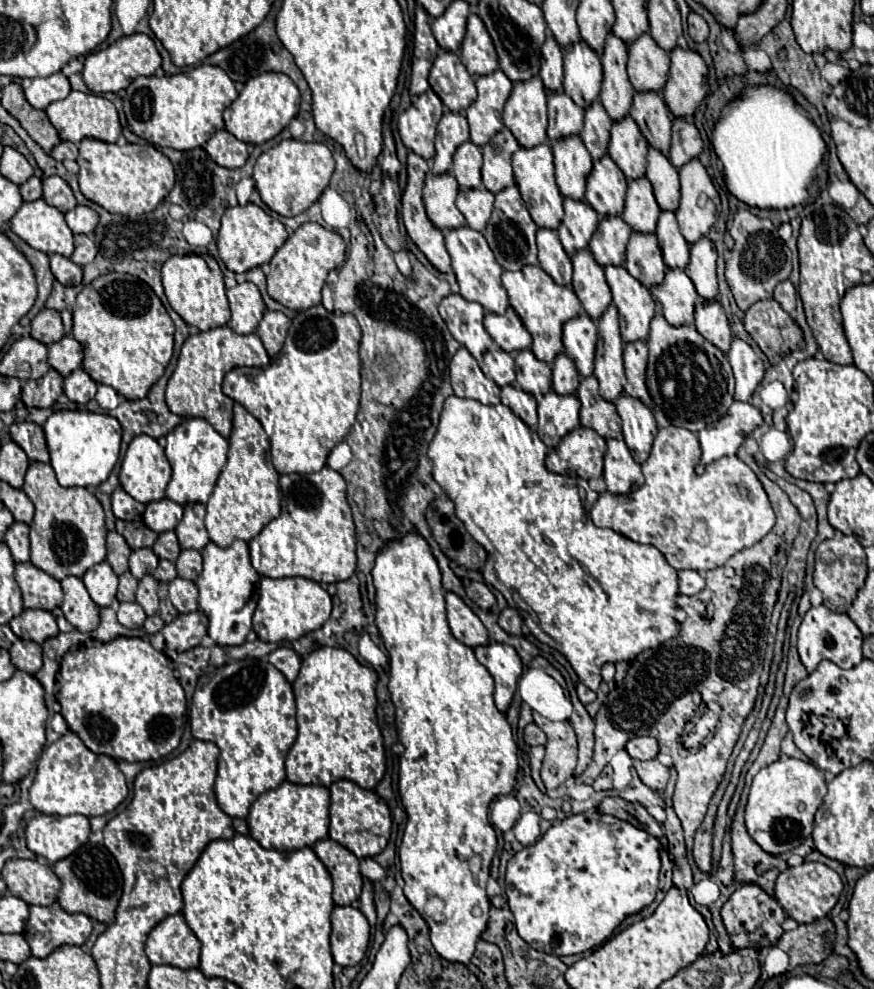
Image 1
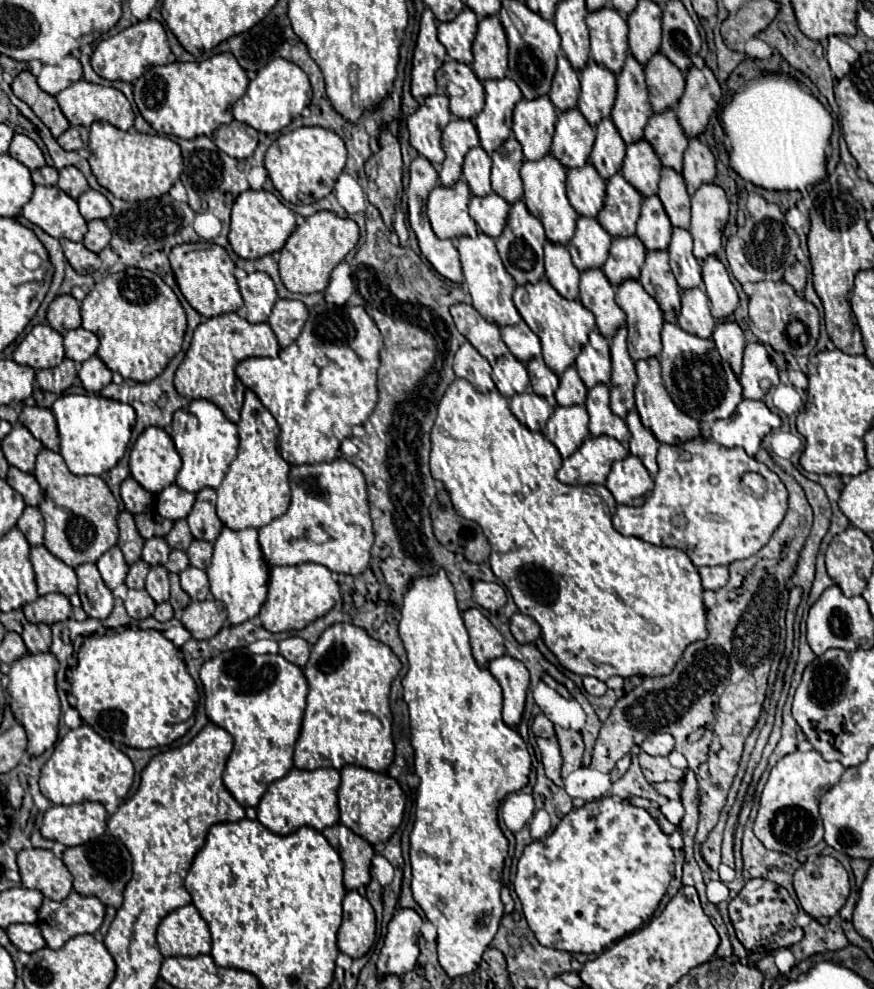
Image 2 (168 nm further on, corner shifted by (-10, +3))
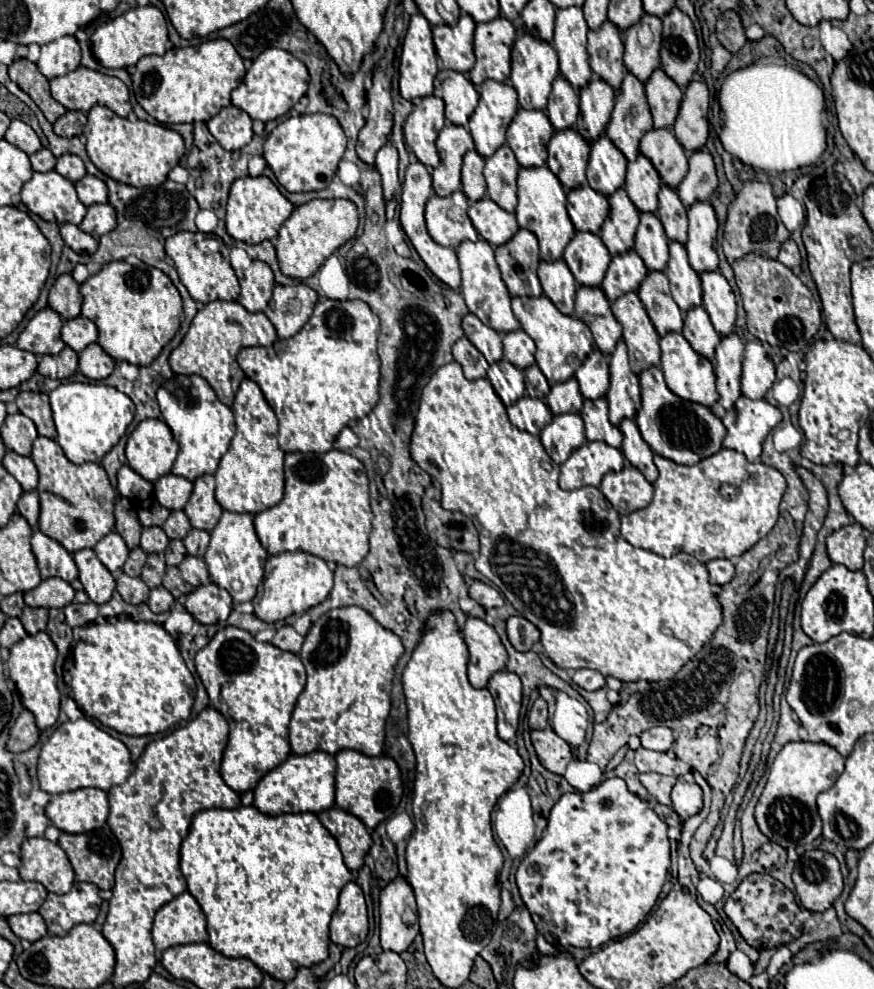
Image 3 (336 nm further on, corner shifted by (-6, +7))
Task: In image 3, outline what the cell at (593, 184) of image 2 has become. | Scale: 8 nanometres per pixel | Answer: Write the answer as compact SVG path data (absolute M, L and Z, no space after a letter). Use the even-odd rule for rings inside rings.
M580 186L568 192L567 201L567 212L575 229L600 234L602 222L608 216L608 198L590 186Z

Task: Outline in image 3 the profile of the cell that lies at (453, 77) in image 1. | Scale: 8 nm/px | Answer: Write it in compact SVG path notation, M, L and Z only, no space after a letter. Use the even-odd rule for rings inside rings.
M440 70L436 74L436 80L434 80L434 94L440 96L446 104L446 118L456 124L456 126L468 126L468 118L472 116L476 104L478 104L478 92L474 88L474 84L460 72L454 72L454 70Z

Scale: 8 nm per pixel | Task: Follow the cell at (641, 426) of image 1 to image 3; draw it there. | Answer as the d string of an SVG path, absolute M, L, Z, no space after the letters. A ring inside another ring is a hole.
M626 418L626 420L620 424L620 432L622 432L622 436L624 436L624 440L622 440L622 454L624 454L624 458L626 458L634 468L638 468L648 482L654 482L654 480L658 478L658 470L656 470L656 466L654 466L654 462L652 462L652 456L654 456L654 454L652 454L650 446L642 440L636 422Z

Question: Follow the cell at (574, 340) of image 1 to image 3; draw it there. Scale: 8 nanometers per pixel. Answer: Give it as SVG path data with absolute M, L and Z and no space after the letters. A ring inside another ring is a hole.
M594 350L584 364L576 370L576 380L580 384L580 392L588 400L596 400L606 396L608 392L608 358L600 352Z

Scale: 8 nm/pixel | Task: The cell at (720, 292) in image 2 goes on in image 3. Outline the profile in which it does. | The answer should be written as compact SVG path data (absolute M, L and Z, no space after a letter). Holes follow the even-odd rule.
M704 272L702 280L702 304L708 312L716 332L720 336L732 334L736 324L736 298L720 272Z

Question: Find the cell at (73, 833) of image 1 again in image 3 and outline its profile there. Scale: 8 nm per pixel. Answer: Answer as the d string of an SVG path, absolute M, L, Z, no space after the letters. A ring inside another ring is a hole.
M78 788L52 796L46 816L64 832L80 834L104 826L108 818L108 794L100 788Z

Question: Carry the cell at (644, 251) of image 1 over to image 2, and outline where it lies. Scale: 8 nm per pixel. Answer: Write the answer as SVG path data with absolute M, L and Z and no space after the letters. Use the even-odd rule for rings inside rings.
M648 250L646 262L640 270L640 284L644 290L656 298L662 310L676 312L680 308L680 286L672 276L668 266L668 252L666 250Z

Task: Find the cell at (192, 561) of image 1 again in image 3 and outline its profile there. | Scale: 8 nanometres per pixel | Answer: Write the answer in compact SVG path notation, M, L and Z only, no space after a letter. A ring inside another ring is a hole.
M192 528L188 532L188 536L184 538L184 546L186 546L188 554L192 554L192 556L204 556L208 542L210 542L210 534L204 530L196 530L196 528Z

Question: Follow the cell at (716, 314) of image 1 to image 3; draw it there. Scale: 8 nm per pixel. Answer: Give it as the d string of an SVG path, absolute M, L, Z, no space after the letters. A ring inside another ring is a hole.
M736 334L724 336L716 348L716 390L720 394L720 404L724 410L734 408L736 400L742 396L740 392L740 374L742 374L742 358L744 344Z

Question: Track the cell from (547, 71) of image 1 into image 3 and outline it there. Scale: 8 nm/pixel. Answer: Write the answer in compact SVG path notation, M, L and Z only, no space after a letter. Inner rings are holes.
M556 78L548 100L548 108L546 108L546 114L554 130L572 128L580 112L578 106L580 106L580 98L576 96L576 90L564 78Z

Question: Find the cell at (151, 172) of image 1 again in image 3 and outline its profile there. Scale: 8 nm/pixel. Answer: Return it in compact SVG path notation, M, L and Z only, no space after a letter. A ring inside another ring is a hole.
M96 104L88 112L88 124L84 128L86 152L94 166L110 178L130 186L158 186L166 180L168 172L184 156L184 138L162 124L146 120L128 120L116 116L110 108Z

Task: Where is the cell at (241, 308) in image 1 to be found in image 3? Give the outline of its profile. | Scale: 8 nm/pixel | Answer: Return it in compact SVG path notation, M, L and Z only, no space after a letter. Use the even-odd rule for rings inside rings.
M254 260L250 268L236 270L236 274L242 288L238 302L250 312L262 312L268 306L276 286L270 266L262 260Z

